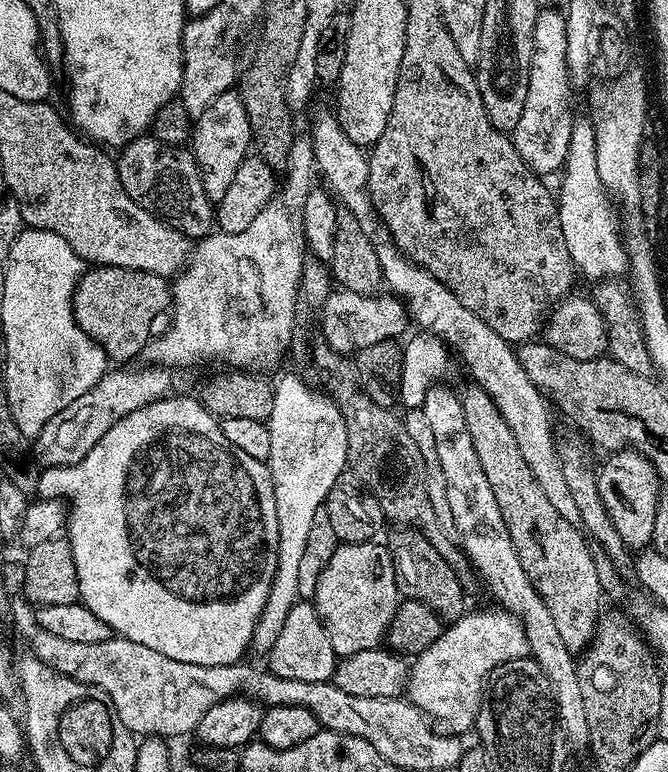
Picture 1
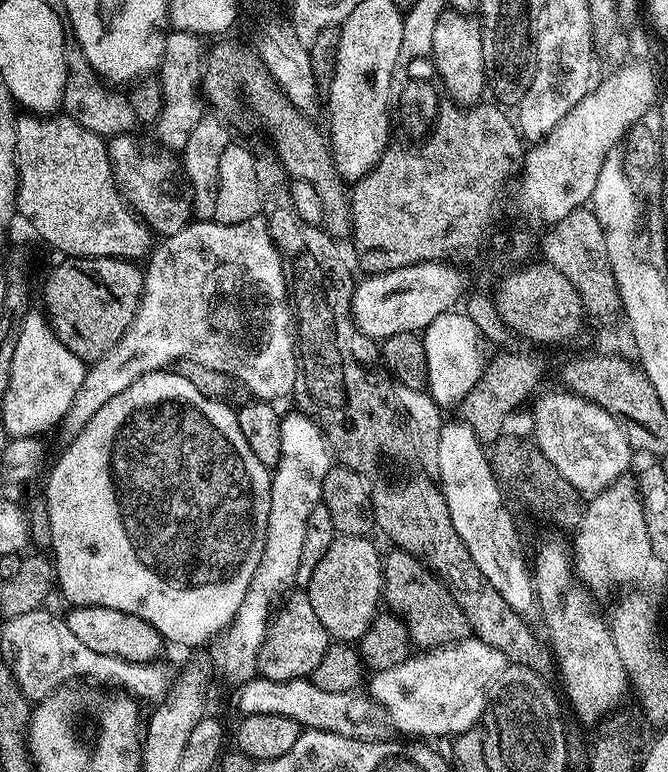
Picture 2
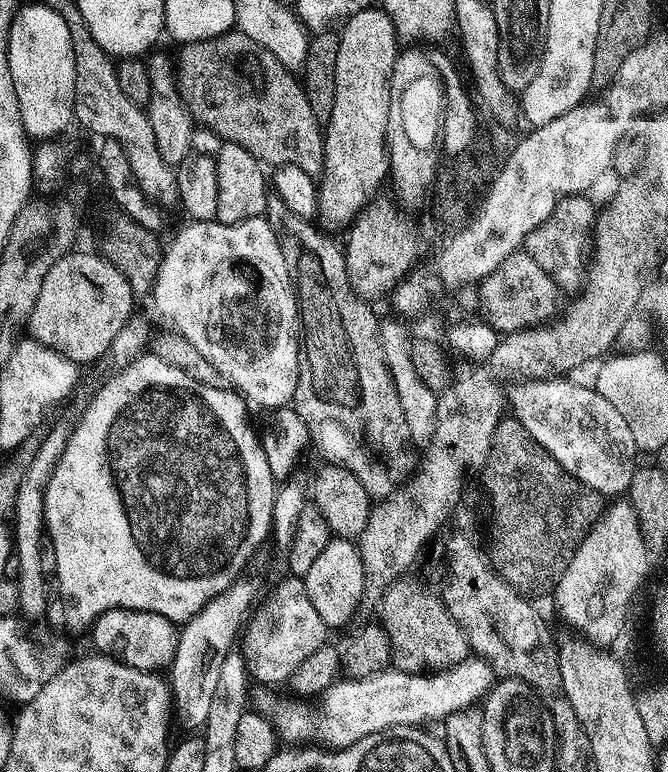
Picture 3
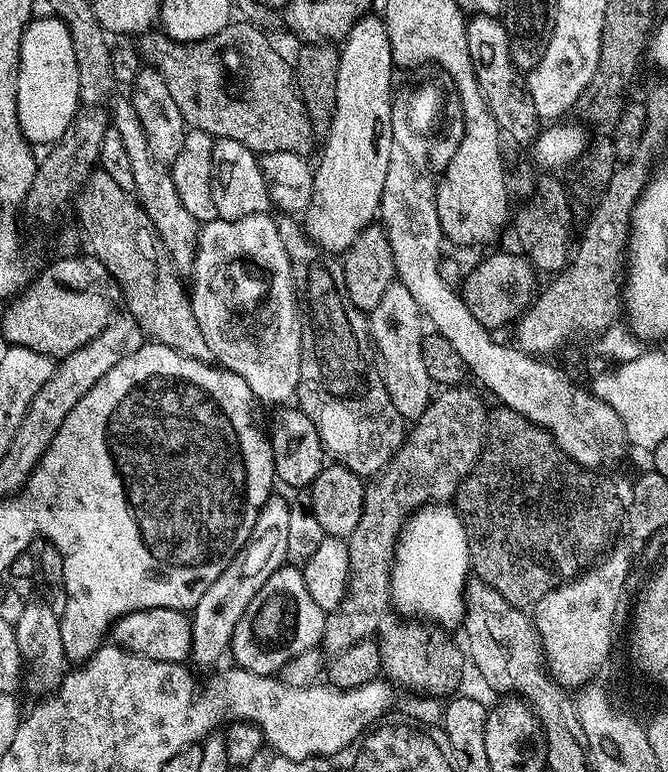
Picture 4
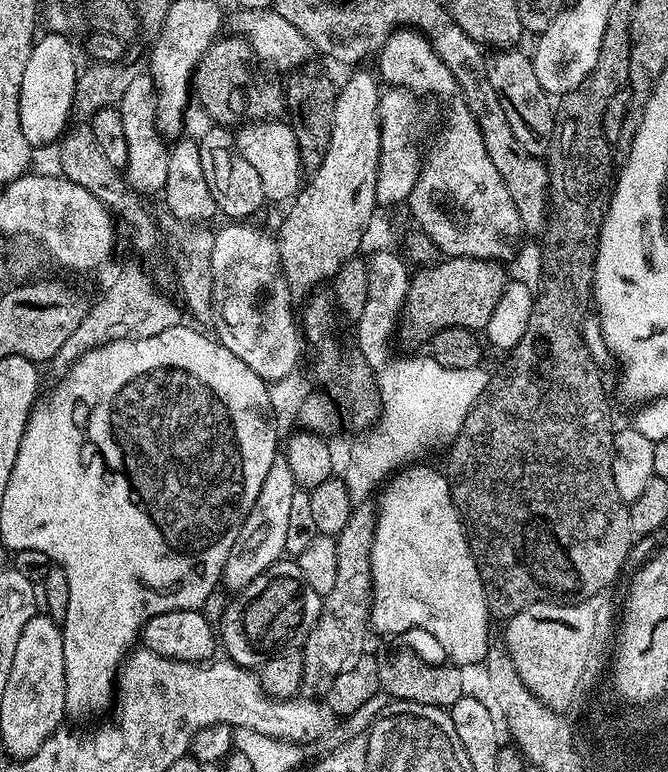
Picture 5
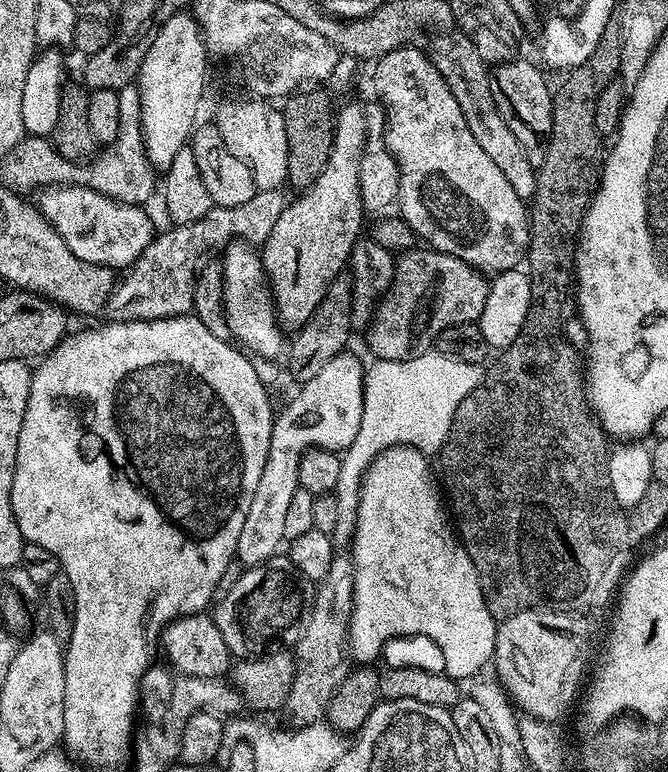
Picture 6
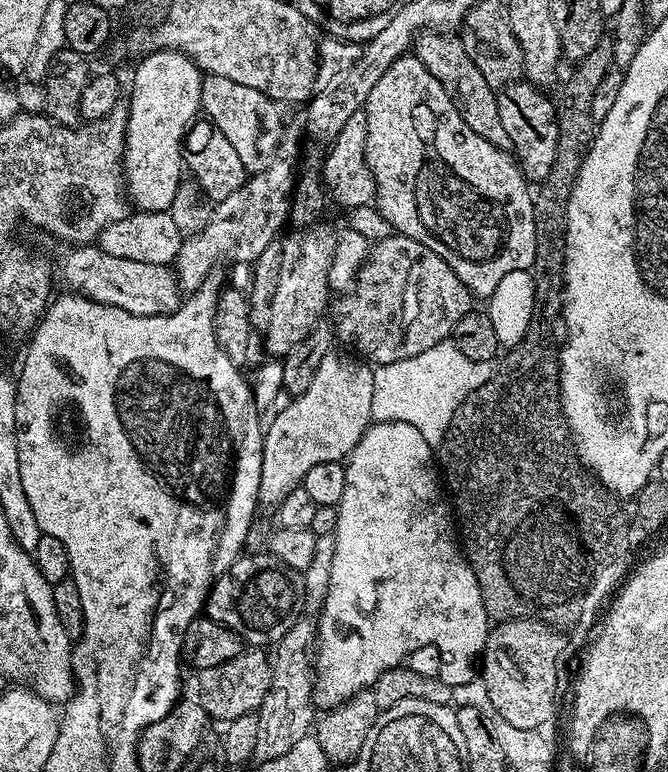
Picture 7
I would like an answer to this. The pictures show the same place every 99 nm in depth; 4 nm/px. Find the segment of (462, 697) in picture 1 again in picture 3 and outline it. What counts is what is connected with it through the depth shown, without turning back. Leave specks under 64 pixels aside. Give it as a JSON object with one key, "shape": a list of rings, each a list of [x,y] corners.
{"shape":[[[479,658],[462,660],[449,668],[443,668],[440,672],[431,674],[385,670],[361,680],[340,678],[322,694],[322,699],[319,701],[319,703],[321,702],[320,712],[292,712],[289,716],[284,716],[281,720],[278,720],[278,728],[283,735],[285,732],[286,735],[300,740],[296,742],[319,742],[332,750],[345,748],[370,734],[384,732],[388,728],[428,726],[431,720],[442,722],[450,714],[454,714],[463,708],[471,708],[477,702],[483,701],[493,683],[492,666]]]}

